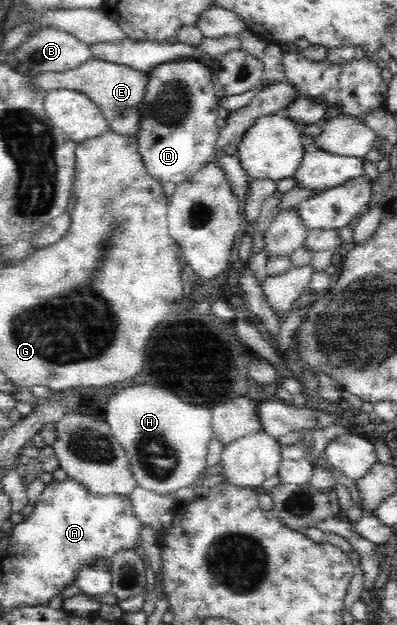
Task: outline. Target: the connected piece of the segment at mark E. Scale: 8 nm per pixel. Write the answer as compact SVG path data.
M92 58L78 68L64 70L64 72L36 72L30 73L34 77L34 85L48 91L56 89L72 89L90 97L106 117L109 127L116 134L122 136L138 136L140 120L142 120L142 98L146 96L148 74L137 71L124 64L116 64Z

